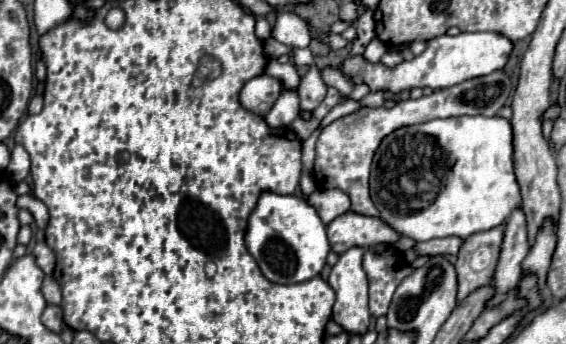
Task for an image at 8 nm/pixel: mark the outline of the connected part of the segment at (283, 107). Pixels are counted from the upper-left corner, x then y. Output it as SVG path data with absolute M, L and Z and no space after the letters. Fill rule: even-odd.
M282 83L282 93L278 97L278 101L272 105L270 113L266 115L266 123L274 129L280 129L280 127L288 127L300 113L300 107L298 107L298 93L294 89L288 89L284 83Z

